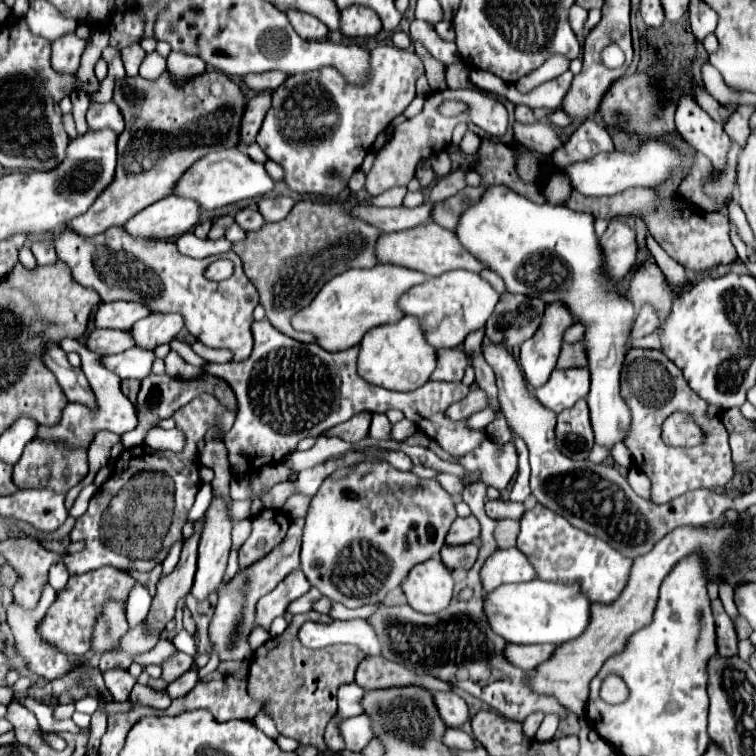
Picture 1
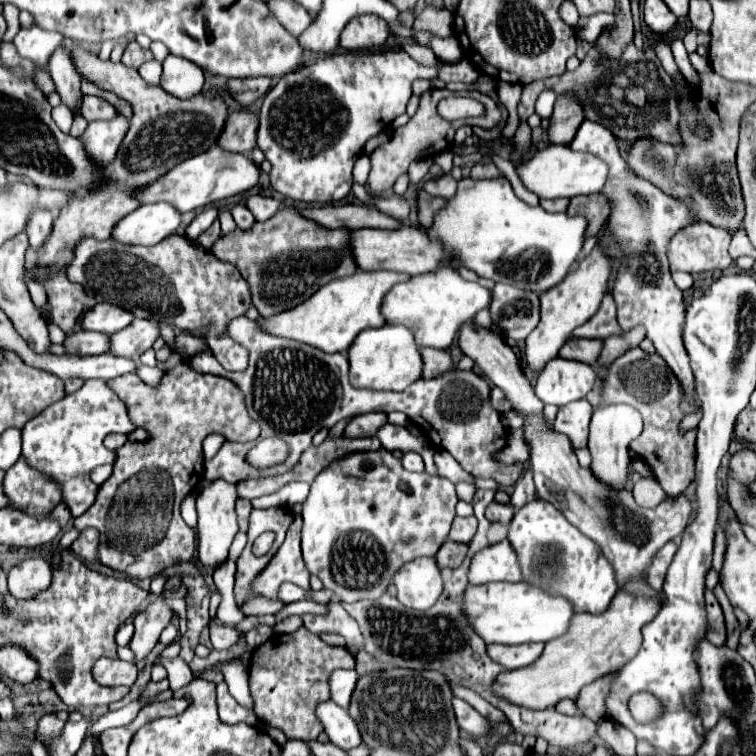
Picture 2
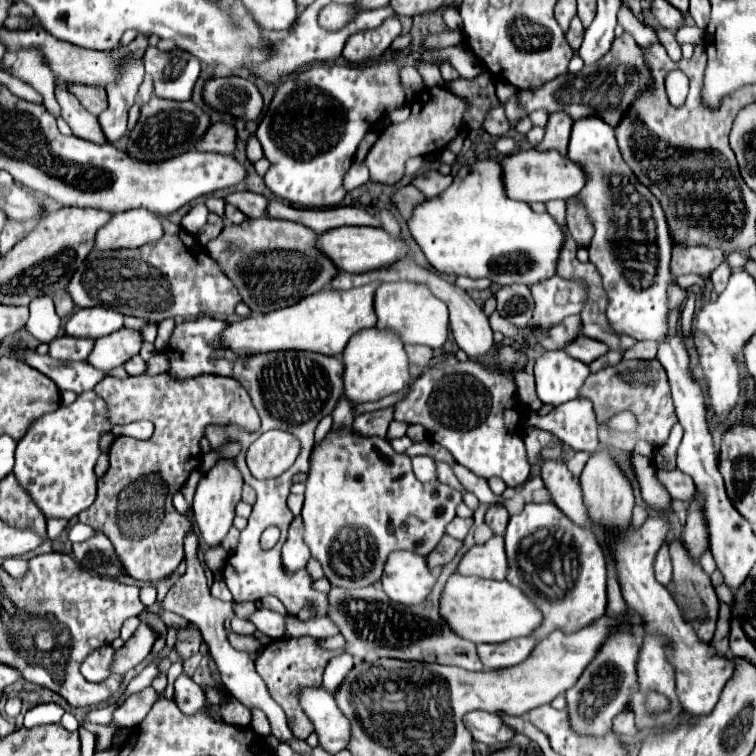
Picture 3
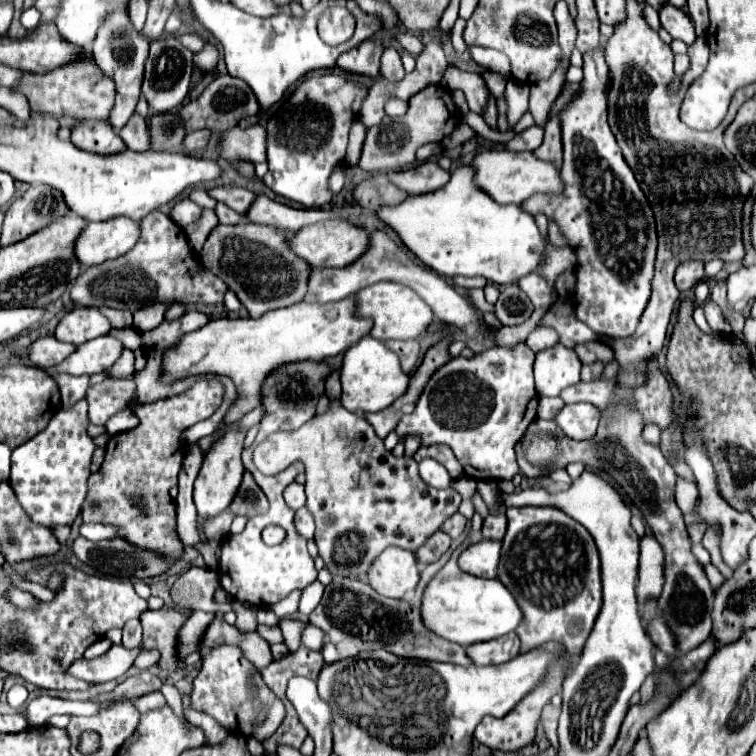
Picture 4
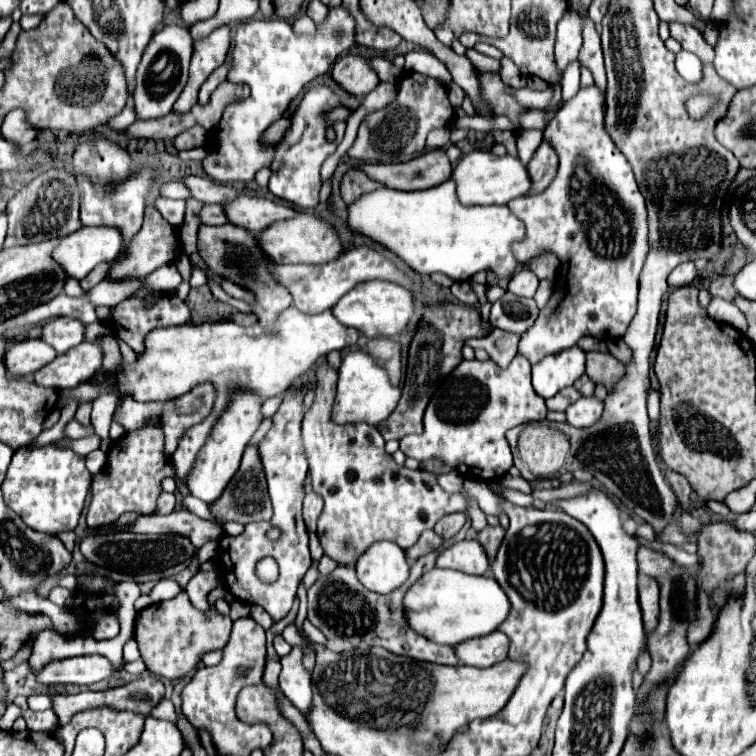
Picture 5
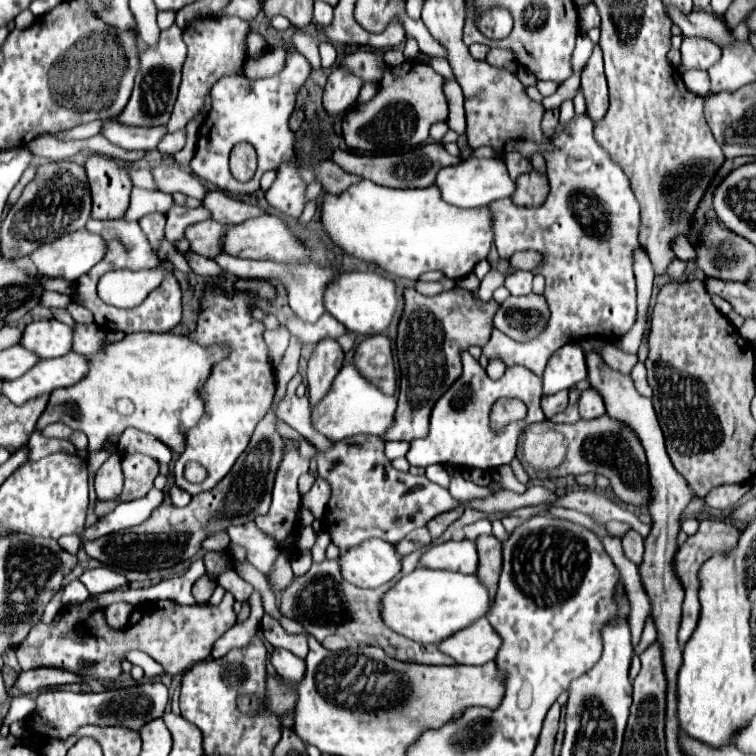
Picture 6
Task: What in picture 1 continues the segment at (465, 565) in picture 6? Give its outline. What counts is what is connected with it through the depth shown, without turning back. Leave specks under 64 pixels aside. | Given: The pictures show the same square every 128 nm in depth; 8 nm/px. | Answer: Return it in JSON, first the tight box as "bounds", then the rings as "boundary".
{"bounds":[482,548,536,592],"boundary":[[[518,548],[496,550],[482,568],[482,584],[486,592],[494,592],[500,584],[528,582],[536,578],[534,566]]]}

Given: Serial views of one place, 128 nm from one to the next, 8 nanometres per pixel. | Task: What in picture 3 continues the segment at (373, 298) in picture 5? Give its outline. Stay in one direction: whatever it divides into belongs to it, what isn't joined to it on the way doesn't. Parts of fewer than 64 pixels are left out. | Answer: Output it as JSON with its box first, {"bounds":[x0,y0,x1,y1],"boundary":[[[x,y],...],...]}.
{"bounds":[374,282,448,348],"boundary":[[[386,282],[376,290],[374,310],[378,316],[376,328],[392,328],[400,332],[404,344],[424,344],[430,348],[442,348],[448,340],[448,308],[436,298],[426,284],[416,282]]]}

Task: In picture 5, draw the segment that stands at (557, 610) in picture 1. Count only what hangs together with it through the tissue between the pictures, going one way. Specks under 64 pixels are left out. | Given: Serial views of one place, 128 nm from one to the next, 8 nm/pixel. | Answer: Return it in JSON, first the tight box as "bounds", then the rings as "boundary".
{"bounds":[404,568,510,646],"boundary":[[[444,568],[426,572],[404,596],[404,606],[412,630],[448,646],[498,630],[510,614],[510,600],[492,576],[470,576],[460,570]]]}

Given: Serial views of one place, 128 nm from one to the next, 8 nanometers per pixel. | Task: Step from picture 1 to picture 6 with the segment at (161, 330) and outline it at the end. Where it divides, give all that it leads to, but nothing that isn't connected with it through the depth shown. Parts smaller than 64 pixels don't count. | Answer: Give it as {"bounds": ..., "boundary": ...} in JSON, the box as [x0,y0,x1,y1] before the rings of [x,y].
{"bounds":[2,352,90,404],"boundary":[[[68,352],[60,358],[40,360],[36,368],[28,370],[22,378],[4,382],[2,394],[6,394],[14,404],[24,404],[30,398],[36,398],[44,392],[52,392],[56,388],[72,386],[88,374],[90,356]]]}

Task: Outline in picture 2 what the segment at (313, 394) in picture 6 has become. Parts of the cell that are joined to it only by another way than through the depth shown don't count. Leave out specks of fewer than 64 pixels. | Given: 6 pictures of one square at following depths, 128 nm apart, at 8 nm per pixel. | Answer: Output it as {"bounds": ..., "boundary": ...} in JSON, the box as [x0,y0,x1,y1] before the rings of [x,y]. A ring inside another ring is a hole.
{"bounds":[248,438,458,602],"boundary":[[[281,438],[260,440],[248,453],[248,461],[255,468],[268,468],[276,462],[283,462],[287,455],[287,444]],[[380,448],[378,452],[356,452],[356,454],[350,454],[350,456],[344,456],[342,462],[332,462],[326,470],[322,470],[318,474],[318,478],[312,482],[312,488],[310,488],[310,494],[306,498],[306,502],[302,504],[302,518],[304,518],[304,526],[302,526],[302,554],[304,554],[304,562],[306,562],[306,568],[310,574],[318,576],[324,584],[326,590],[334,592],[334,596],[340,600],[340,602],[358,602],[358,600],[378,600],[386,590],[388,586],[392,584],[392,578],[394,574],[410,560],[414,558],[420,558],[420,556],[436,556],[436,552],[440,550],[440,546],[444,544],[448,532],[450,532],[450,524],[456,516],[454,512],[454,506],[458,502],[458,496],[456,496],[456,490],[454,490],[454,484],[446,478],[440,478],[440,476],[432,476],[428,472],[408,472],[402,468],[400,460],[394,458],[388,450]]]}

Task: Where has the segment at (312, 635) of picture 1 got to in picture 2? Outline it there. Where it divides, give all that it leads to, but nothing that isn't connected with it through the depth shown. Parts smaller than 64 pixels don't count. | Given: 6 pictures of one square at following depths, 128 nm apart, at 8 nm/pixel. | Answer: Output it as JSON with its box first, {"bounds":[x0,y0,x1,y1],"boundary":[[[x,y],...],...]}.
{"bounds":[302,604,364,650],"boundary":[[[332,604],[330,612],[326,616],[312,616],[312,614],[304,614],[302,622],[306,626],[308,632],[320,636],[320,634],[340,634],[346,640],[348,648],[356,648],[362,650],[364,648],[364,636],[356,624],[356,620],[352,620],[352,616],[342,608],[342,604]]]}

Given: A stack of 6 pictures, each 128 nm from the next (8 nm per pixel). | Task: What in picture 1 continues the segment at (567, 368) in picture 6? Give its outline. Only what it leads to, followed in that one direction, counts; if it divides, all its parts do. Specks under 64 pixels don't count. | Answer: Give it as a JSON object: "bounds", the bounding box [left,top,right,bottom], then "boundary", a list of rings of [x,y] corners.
{"bounds":[536,368,590,412],"boundary":[[[586,368],[554,370],[550,380],[536,390],[536,398],[552,412],[572,408],[580,398],[586,398],[590,376]]]}

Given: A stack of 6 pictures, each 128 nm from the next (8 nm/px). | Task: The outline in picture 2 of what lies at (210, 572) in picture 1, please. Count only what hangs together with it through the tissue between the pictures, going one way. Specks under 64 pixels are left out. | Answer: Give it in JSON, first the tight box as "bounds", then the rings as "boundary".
{"bounds":[196,480,238,570],"boundary":[[[214,480],[196,496],[196,510],[198,510],[198,562],[202,570],[216,570],[228,558],[228,548],[232,538],[238,532],[234,504],[238,500],[236,486],[228,484],[226,480]]]}

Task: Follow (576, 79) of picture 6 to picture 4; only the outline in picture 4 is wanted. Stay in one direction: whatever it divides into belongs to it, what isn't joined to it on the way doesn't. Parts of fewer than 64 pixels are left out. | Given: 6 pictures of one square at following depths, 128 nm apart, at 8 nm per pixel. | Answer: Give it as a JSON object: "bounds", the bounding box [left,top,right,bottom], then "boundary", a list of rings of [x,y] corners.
{"bounds":[482,70,504,98],"boundary":[[[484,70],[482,78],[484,78],[484,82],[486,82],[486,86],[488,86],[488,90],[492,92],[494,98],[502,98],[504,96],[504,76],[502,74]]]}

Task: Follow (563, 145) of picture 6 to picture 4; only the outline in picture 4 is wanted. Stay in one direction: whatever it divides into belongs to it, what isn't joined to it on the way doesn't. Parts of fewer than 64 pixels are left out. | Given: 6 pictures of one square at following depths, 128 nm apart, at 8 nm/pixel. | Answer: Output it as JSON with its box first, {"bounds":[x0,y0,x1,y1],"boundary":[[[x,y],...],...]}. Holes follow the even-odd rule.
{"bounds":[522,38,658,352],"boundary":[[[602,38],[596,48],[584,52],[584,92],[580,92],[576,104],[560,116],[564,142],[564,194],[532,196],[522,208],[530,214],[542,212],[548,218],[554,218],[566,234],[570,248],[576,252],[576,316],[596,334],[626,338],[636,332],[652,296],[658,234],[652,208],[630,166],[622,158],[620,146],[608,126],[604,96],[608,64],[604,46],[606,38]],[[536,328],[536,330],[530,332],[530,336],[528,336],[528,340],[526,340],[526,344],[528,344],[534,352],[540,352],[540,350],[544,350],[544,348],[550,348],[550,346],[554,346],[556,342],[558,342],[558,336],[556,336],[556,332],[554,332],[552,328]]]}

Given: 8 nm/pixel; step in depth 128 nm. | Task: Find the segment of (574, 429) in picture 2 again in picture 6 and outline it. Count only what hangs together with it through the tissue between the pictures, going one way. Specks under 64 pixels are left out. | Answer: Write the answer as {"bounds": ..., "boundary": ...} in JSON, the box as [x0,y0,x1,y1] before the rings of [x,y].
{"bounds":[578,390,606,420],"boundary":[[[596,390],[582,392],[580,402],[578,402],[578,410],[580,410],[582,420],[592,420],[592,418],[602,416],[606,412],[604,410],[604,402],[602,402],[602,396]]]}

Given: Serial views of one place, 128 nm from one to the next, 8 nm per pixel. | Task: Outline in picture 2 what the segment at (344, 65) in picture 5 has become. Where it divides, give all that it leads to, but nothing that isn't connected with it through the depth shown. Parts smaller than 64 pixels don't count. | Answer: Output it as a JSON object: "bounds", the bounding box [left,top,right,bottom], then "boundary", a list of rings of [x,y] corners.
{"bounds":[340,14,390,50],"boundary":[[[364,14],[364,16],[352,18],[344,26],[340,34],[340,46],[346,50],[372,48],[372,46],[384,44],[388,36],[390,36],[388,24],[382,18],[374,14]]]}

